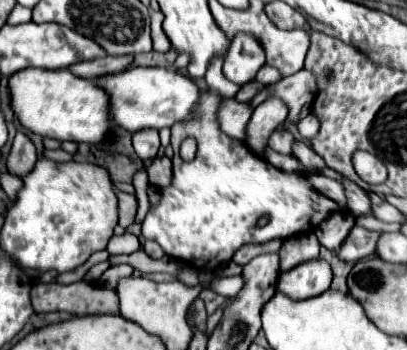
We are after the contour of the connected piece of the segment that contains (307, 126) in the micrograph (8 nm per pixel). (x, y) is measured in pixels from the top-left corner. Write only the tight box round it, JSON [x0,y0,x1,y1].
[299,113,319,139]

